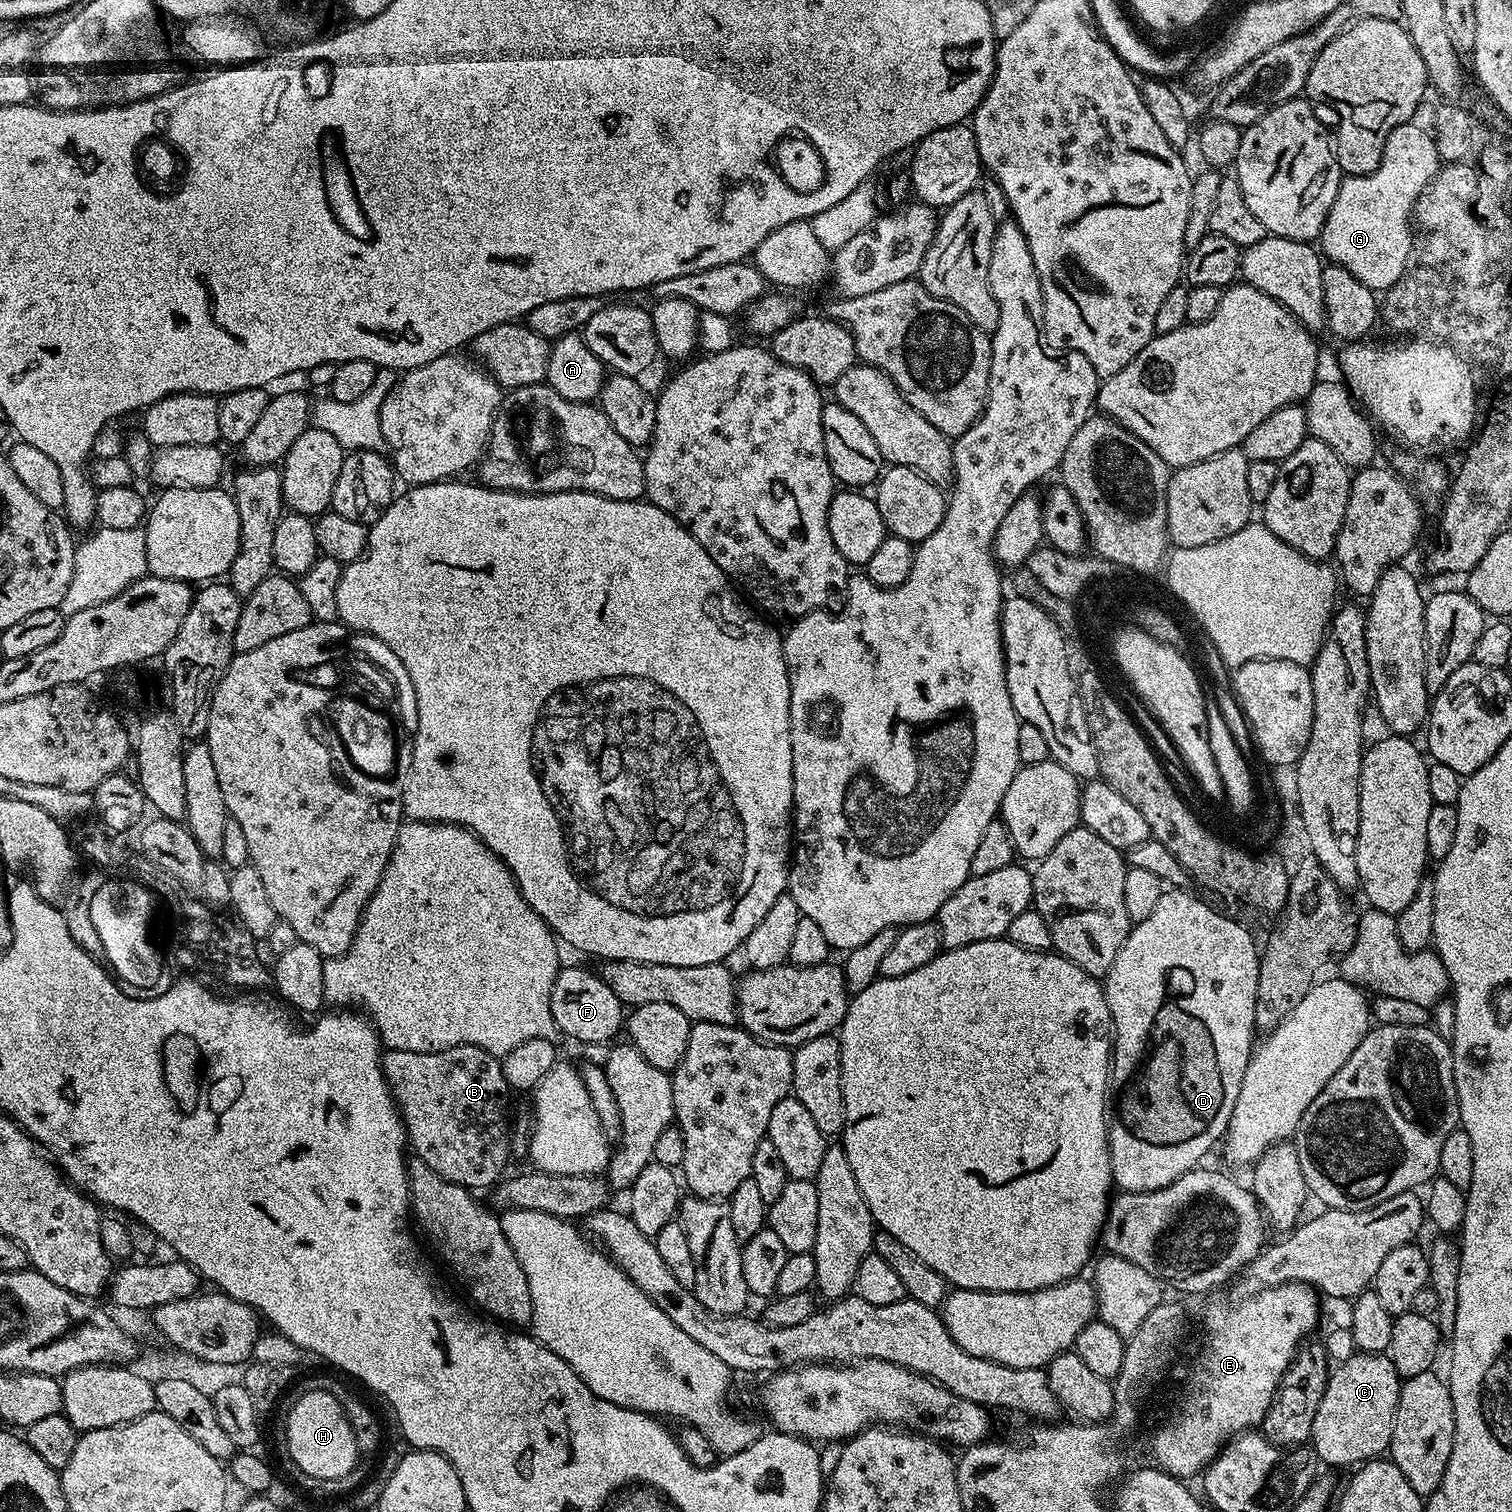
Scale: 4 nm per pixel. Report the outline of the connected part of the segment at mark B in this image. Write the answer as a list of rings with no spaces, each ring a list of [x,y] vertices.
[[[463,1044],[437,1052],[390,1048],[383,1053],[382,1063],[416,1158],[442,1178],[469,1190],[487,1189],[505,1175],[504,1167],[510,1161],[510,1089],[497,1057]]]

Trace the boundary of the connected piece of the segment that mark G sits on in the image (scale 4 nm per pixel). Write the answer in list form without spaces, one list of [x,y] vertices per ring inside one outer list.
[[[1411,122],[1400,124],[1394,130],[1390,130],[1388,132],[1388,137],[1386,138],[1384,157],[1380,159],[1380,165],[1370,174],[1366,174],[1365,176],[1344,176],[1343,179],[1341,179],[1340,185],[1338,186],[1338,194],[1334,198],[1334,206],[1330,206],[1330,214],[1326,214],[1326,222],[1322,226],[1322,230],[1320,231],[1320,235],[1318,237],[1319,251],[1323,253],[1323,255],[1327,257],[1331,263],[1342,266],[1346,270],[1350,270],[1350,274],[1354,274],[1354,278],[1358,278],[1358,282],[1362,282],[1362,286],[1371,288],[1372,291],[1377,294],[1387,292],[1388,289],[1395,286],[1398,281],[1405,279],[1407,272],[1404,271],[1407,270],[1408,259],[1412,256],[1412,228],[1414,232],[1412,219],[1414,216],[1416,201],[1419,200],[1422,193],[1427,190],[1429,184],[1432,183],[1433,178],[1436,177],[1436,174],[1440,171],[1441,167],[1442,161],[1440,159],[1439,152],[1436,149],[1436,141],[1433,139],[1432,132],[1420,130]]]

